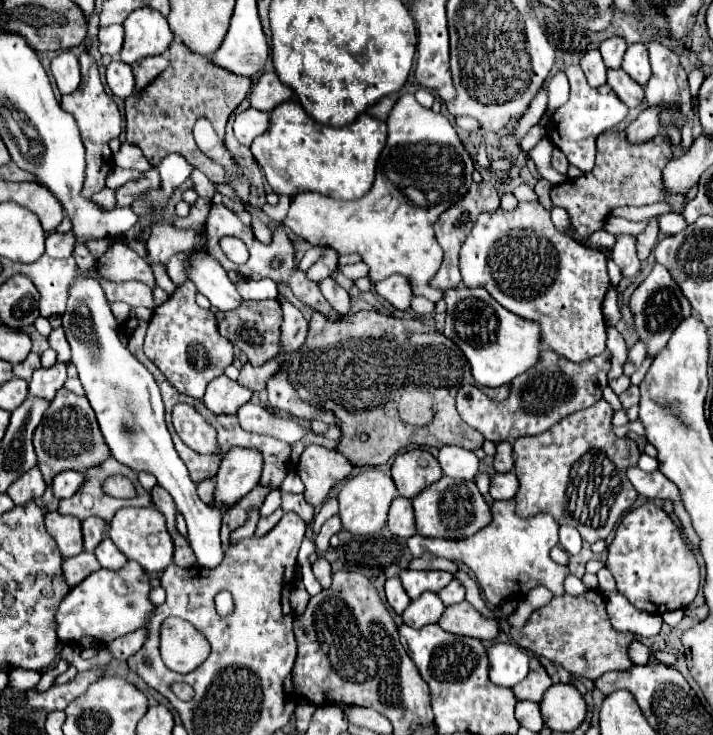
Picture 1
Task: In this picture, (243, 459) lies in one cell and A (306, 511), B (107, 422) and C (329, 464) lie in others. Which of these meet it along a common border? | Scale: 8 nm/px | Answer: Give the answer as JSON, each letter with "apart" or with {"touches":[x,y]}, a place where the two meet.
{"A":"apart","B":{"touches":[216,508]},"C":"apart"}

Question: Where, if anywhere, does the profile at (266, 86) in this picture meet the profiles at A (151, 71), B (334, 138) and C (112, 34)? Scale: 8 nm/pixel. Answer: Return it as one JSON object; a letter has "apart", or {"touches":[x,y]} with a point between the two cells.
{"A":"apart","B":{"touches":[281,103]},"C":"apart"}

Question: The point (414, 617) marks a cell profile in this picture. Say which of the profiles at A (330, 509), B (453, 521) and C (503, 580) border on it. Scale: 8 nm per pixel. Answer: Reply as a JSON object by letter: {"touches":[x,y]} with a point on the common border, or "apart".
{"A":"apart","B":"apart","C":"apart"}

